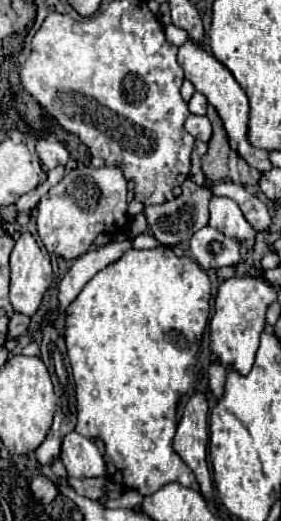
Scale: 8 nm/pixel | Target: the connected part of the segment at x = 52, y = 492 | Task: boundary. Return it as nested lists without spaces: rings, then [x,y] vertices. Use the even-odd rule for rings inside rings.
[[[37,476],[31,482],[31,492],[35,494],[37,500],[41,500],[43,504],[51,504],[57,496],[57,486],[53,484],[53,480],[45,478],[45,476]]]

